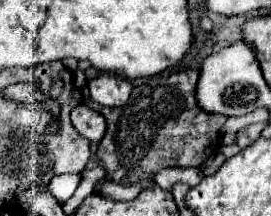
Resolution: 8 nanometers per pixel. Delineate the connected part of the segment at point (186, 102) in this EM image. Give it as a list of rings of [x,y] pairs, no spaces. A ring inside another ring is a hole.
[[[184,69],[166,77],[150,77],[150,81],[142,79],[134,85],[126,105],[114,109],[98,105],[108,123],[108,131],[98,145],[98,157],[114,183],[142,183],[148,189],[154,185],[150,175],[162,169],[162,161],[170,159],[168,165],[178,167],[200,167],[214,155],[226,117],[210,115],[198,107],[198,75],[198,69]]]

